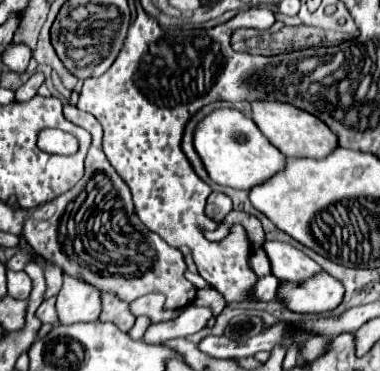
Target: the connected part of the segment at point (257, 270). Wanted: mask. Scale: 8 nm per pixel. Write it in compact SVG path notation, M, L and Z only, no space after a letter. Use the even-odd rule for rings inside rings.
M257 247L257 249L253 249L251 251L251 271L257 275L257 277L265 277L267 273L271 273L271 265L269 265L269 259L267 259L267 255L263 253L263 249L261 247Z

